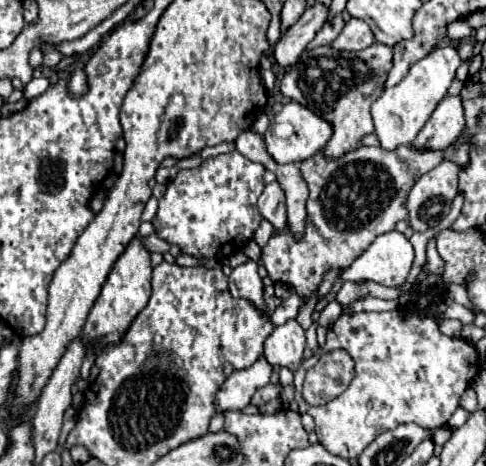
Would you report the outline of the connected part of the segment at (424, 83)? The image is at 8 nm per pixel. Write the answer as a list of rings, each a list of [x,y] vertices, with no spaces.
[[[443,45],[435,47],[429,55],[419,59],[409,67],[409,73],[395,85],[383,91],[383,95],[373,103],[371,115],[375,121],[375,135],[381,143],[381,149],[395,151],[399,145],[409,145],[415,135],[423,129],[439,101],[447,95],[455,79],[455,71],[461,65],[461,57],[455,47]]]

